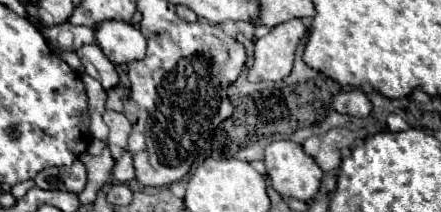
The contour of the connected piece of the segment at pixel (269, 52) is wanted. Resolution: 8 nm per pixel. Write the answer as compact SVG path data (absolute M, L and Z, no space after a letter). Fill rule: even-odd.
M299 18L275 26L267 36L255 42L255 62L249 70L251 82L285 80L291 74L297 46L305 38L307 28Z

